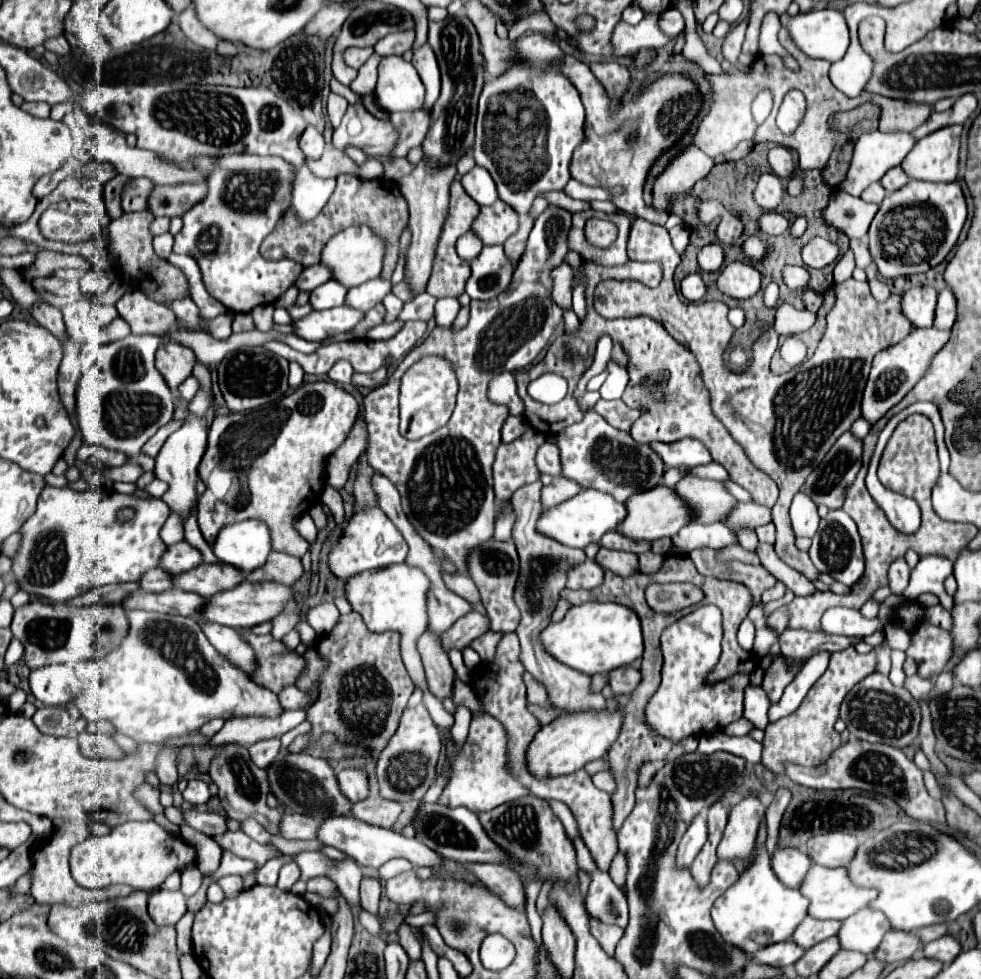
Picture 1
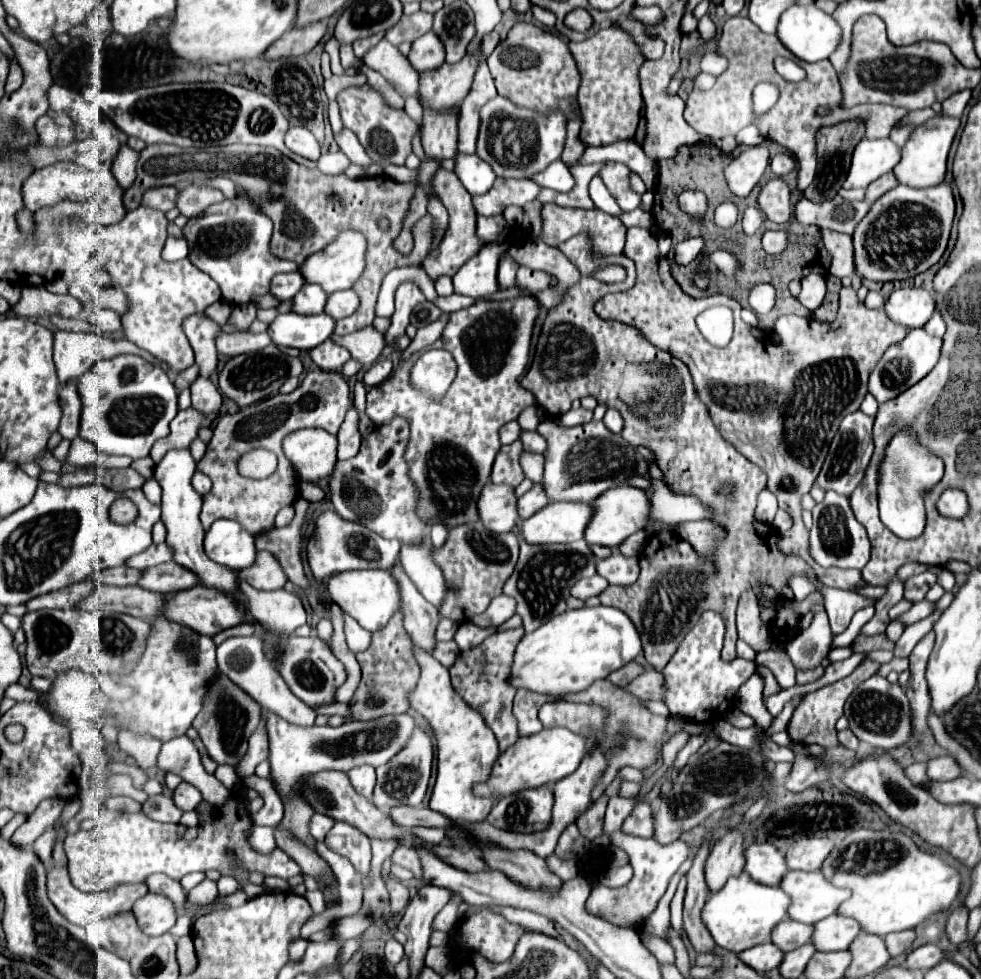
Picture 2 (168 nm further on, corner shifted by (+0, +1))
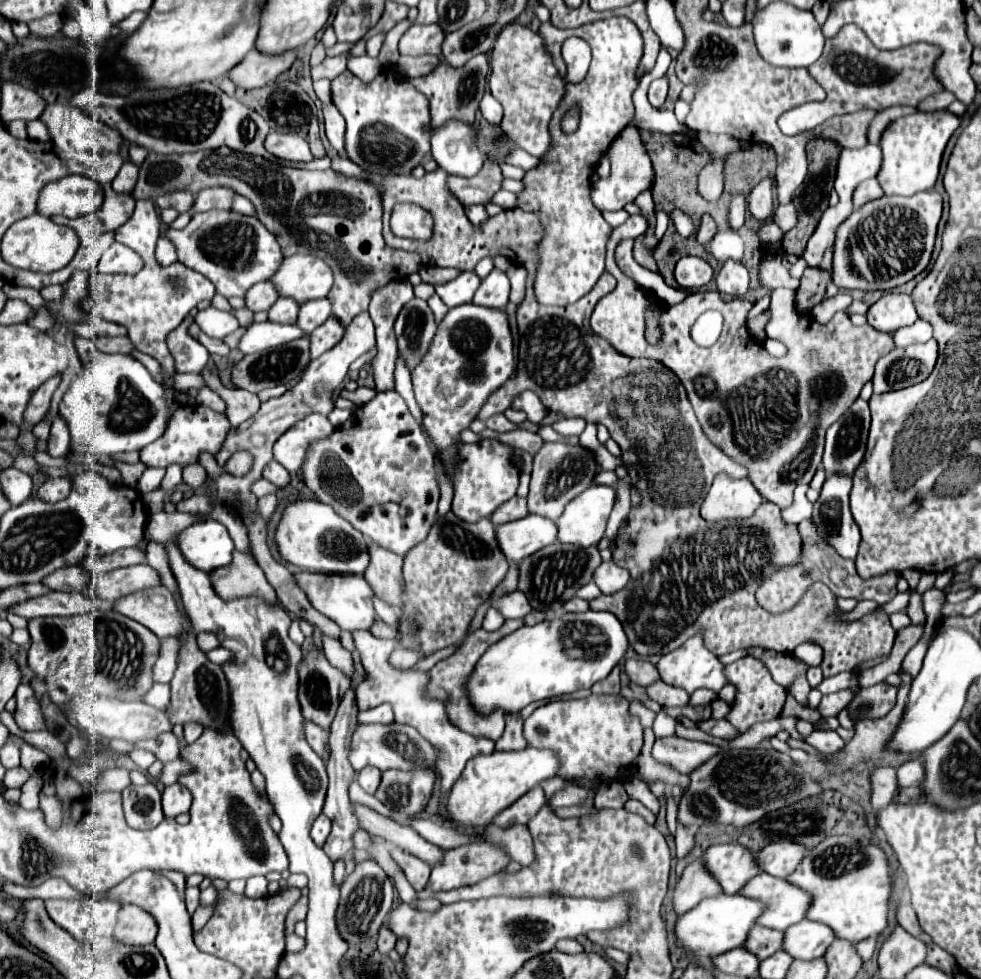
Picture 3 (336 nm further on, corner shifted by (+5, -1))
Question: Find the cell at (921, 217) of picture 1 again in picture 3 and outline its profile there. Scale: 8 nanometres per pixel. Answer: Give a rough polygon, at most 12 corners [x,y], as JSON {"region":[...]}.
{"region":[[882,196],[836,230],[832,282],[890,290],[930,262],[942,196]]}

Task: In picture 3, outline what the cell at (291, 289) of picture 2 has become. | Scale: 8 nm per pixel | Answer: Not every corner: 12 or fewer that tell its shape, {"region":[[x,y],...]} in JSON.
{"region":[[272,282],[254,284],[246,292],[246,308],[270,310],[278,300]]}

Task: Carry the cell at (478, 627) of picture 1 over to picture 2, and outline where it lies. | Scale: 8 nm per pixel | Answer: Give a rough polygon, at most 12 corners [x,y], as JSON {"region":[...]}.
{"region":[[505,594],[469,622],[479,628],[501,626],[515,614],[515,600]]}

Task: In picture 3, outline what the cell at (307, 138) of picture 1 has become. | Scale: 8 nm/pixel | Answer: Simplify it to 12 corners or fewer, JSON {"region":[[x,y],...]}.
{"region":[[270,132],[264,146],[290,162],[310,162],[306,140],[294,134]]}

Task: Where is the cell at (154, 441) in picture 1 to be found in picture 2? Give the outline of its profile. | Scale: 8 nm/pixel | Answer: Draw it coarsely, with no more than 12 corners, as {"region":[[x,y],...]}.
{"region":[[195,408],[179,410],[171,432],[151,450],[159,462],[171,448],[187,448],[199,428],[209,426],[215,414],[203,416]]}

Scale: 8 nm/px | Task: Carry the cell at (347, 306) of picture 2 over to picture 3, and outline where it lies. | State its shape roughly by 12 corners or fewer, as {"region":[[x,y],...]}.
{"region":[[326,298],[300,306],[296,324],[310,334],[324,324],[332,306]]}

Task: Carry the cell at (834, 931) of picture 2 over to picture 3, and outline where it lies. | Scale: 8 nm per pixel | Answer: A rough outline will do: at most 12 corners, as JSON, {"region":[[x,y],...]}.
{"region":[[802,920],[786,928],[782,950],[794,960],[824,956],[836,936]]}

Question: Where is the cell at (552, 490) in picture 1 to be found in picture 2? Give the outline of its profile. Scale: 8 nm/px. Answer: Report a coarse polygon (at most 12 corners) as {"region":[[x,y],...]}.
{"region":[[535,484],[519,498],[519,518],[525,520],[547,506],[543,486]]}

